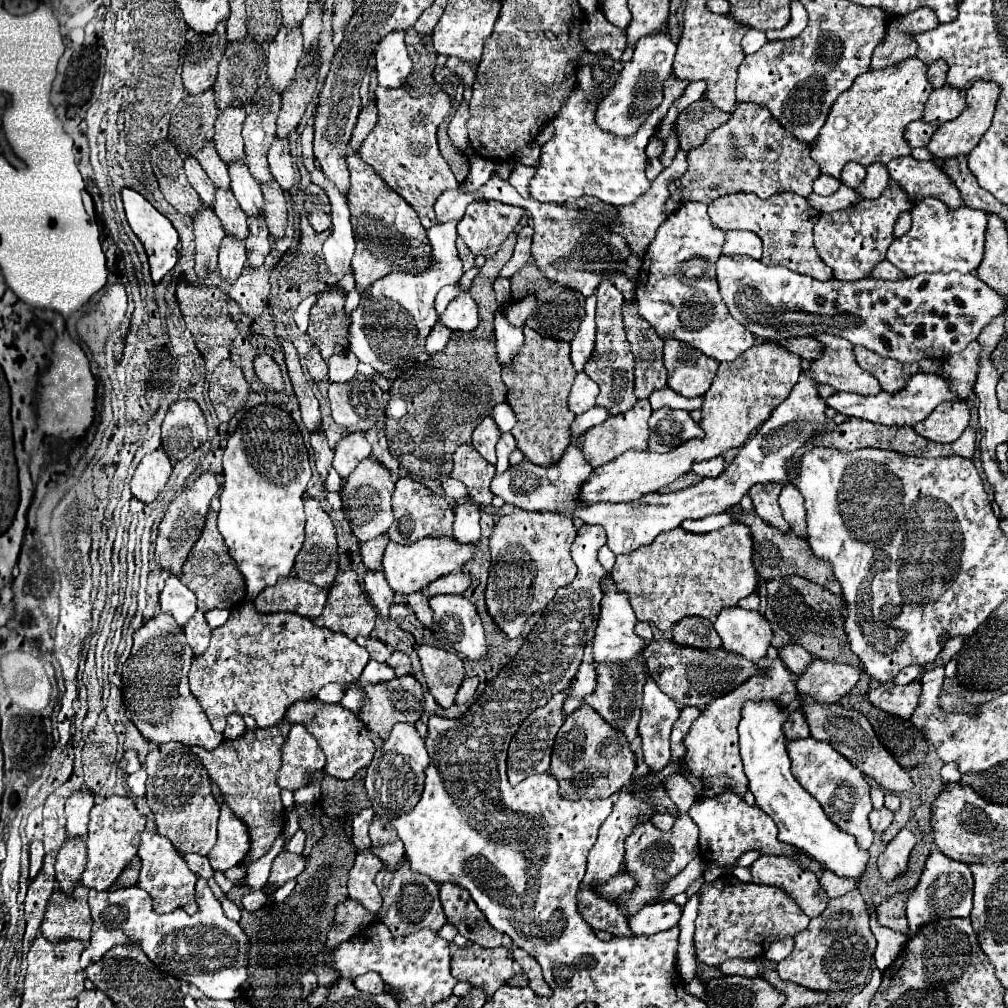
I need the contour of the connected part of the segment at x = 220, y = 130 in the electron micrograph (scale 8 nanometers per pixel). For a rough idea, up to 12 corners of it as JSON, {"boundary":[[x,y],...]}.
{"boundary":[[243,109],[215,121],[213,141],[225,163],[245,161]]}

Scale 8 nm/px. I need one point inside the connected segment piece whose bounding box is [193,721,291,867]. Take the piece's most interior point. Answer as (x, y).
(245, 770)

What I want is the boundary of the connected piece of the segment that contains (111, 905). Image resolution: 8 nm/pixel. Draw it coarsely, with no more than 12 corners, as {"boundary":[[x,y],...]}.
{"boundary":[[199,877],[199,911],[89,889],[81,967],[137,943],[169,975],[237,999],[249,939]]}

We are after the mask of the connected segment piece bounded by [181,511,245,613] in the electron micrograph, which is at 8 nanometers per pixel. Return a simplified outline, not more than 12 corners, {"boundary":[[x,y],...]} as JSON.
{"boundary":[[209,511],[181,573],[199,611],[235,609],[245,579]]}

